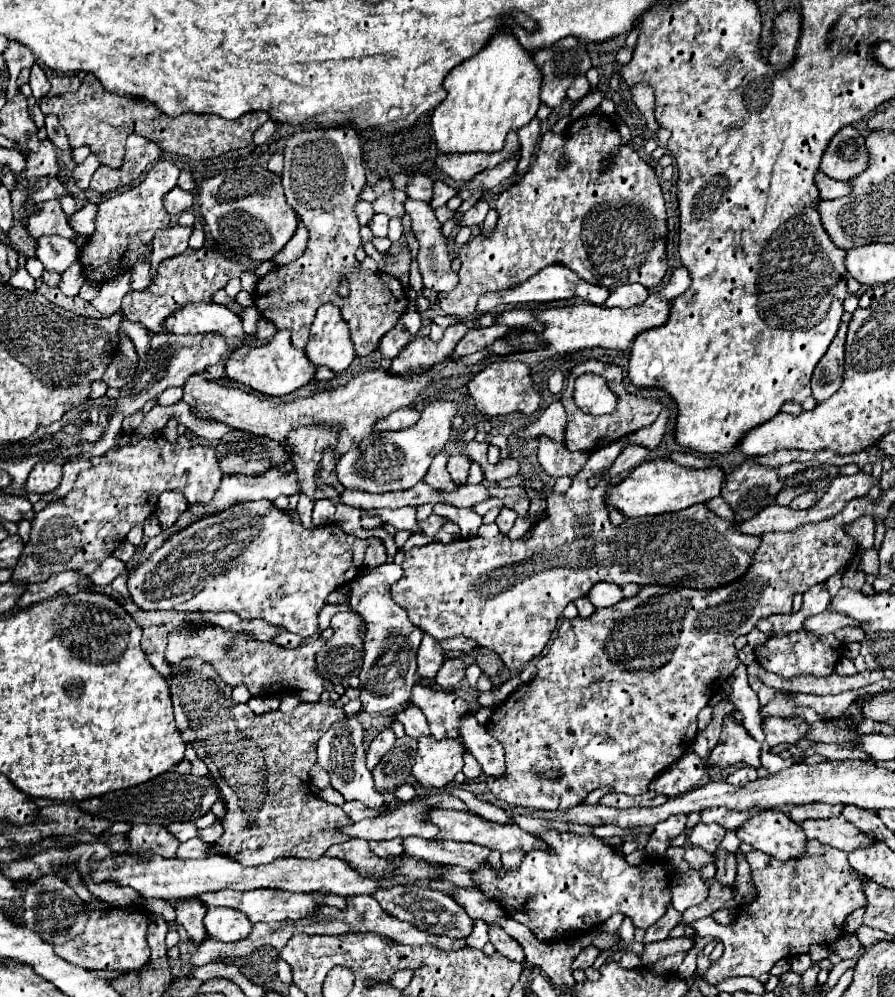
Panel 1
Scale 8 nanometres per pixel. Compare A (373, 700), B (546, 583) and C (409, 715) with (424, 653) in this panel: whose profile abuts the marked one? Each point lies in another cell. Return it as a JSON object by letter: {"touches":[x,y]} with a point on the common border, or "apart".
{"A":{"touches":[416,660]},"B":{"touches":[431,636]},"C":"apart"}

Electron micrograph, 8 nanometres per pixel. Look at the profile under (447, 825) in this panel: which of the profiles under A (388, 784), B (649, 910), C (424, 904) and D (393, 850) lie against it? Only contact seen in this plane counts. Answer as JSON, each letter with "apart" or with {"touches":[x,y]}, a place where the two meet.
{"A":"apart","B":{"touches":[535,847]},"C":"apart","D":"apart"}

